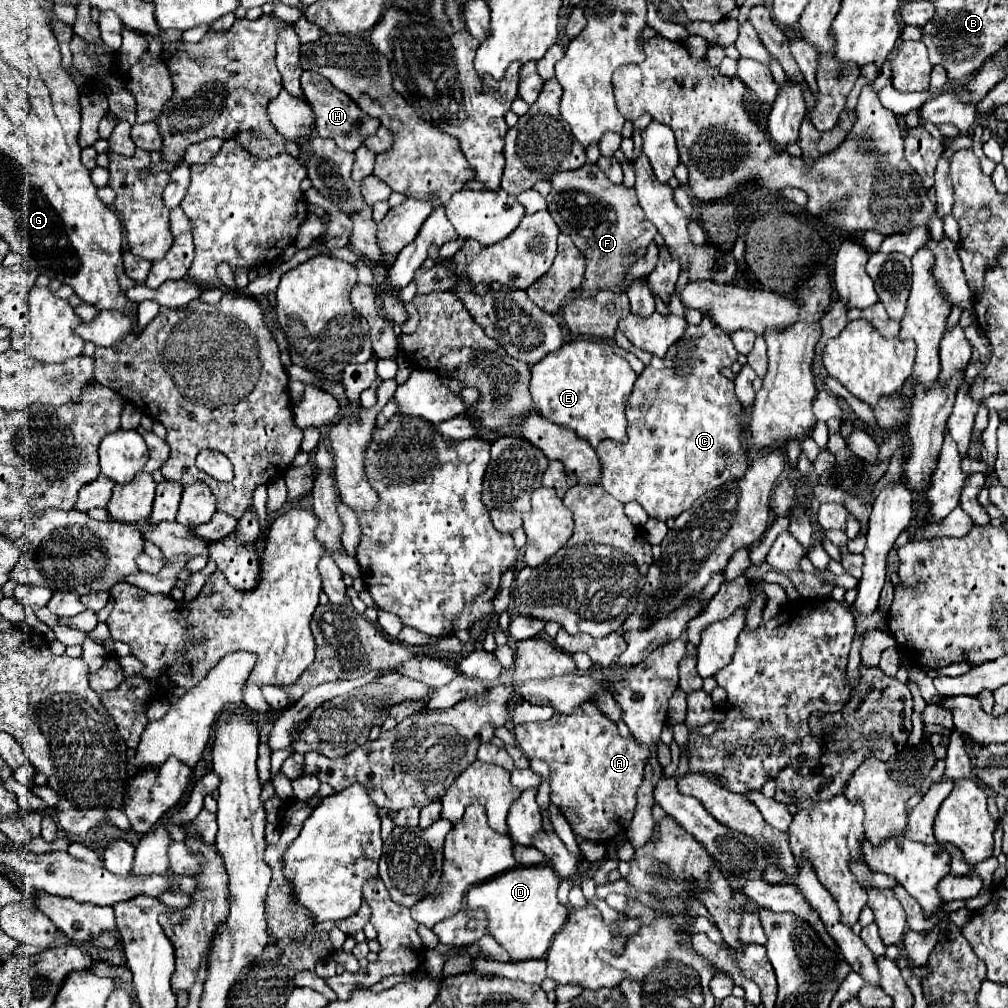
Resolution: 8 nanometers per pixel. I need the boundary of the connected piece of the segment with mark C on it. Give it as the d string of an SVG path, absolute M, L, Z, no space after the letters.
M708 315L702 317L700 325L688 325L680 341L676 341L662 359L652 355L650 365L638 375L632 397L628 399L628 441L618 443L606 439L596 447L600 463L604 465L604 489L612 497L624 505L636 501L649 518L668 521L676 519L706 491L744 475L744 469L748 469L748 449L742 447L742 441L750 439L750 429L746 427L746 411L734 393L734 383L722 375L722 369L730 367L736 359L738 351L730 335Z

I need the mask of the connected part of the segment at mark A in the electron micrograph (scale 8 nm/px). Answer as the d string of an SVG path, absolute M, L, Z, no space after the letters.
M594 703L582 705L580 709L576 709L576 711L570 713L570 715L558 715L558 713L554 713L552 719L542 721L542 723L518 725L518 727L514 729L514 735L516 735L518 747L524 751L524 755L526 755L528 759L542 759L542 761L548 763L548 767L550 767L550 801L562 811L562 815L566 817L566 821L570 823L570 827L572 827L574 833L578 833L578 835L582 835L582 837L586 837L586 839L590 839L590 841L608 841L608 839L612 839L614 835L618 835L618 833L622 833L624 829L630 827L630 821L632 821L634 809L636 809L636 799L638 799L638 797L636 797L636 791L638 791L638 787L640 787L640 783L642 783L642 777L644 777L644 767L646 767L646 759L648 759L648 749L644 749L644 745L636 745L632 739L622 739L620 733L618 733L616 723L610 721Z

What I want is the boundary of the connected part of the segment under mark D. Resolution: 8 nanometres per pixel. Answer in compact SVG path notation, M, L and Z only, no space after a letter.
M520 867L520 869L510 869L508 873L502 873L500 877L486 881L482 885L472 887L466 893L466 913L468 913L468 925L466 929L476 929L476 915L480 911L486 913L486 933L496 939L510 955L512 961L526 961L526 959L542 959L552 943L552 937L562 929L564 921L568 919L568 909L562 907L556 899L556 889L560 881L556 881L556 873L548 867Z

